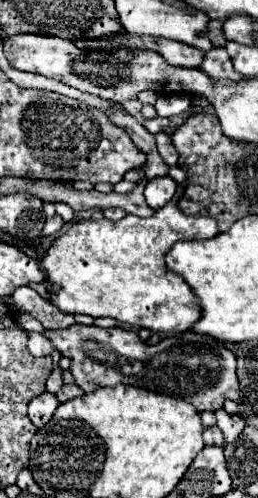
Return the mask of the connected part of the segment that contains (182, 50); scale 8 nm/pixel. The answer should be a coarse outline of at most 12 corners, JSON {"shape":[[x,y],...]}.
{"shape":[[156,38],[172,66],[196,68],[204,58],[184,42]]}

